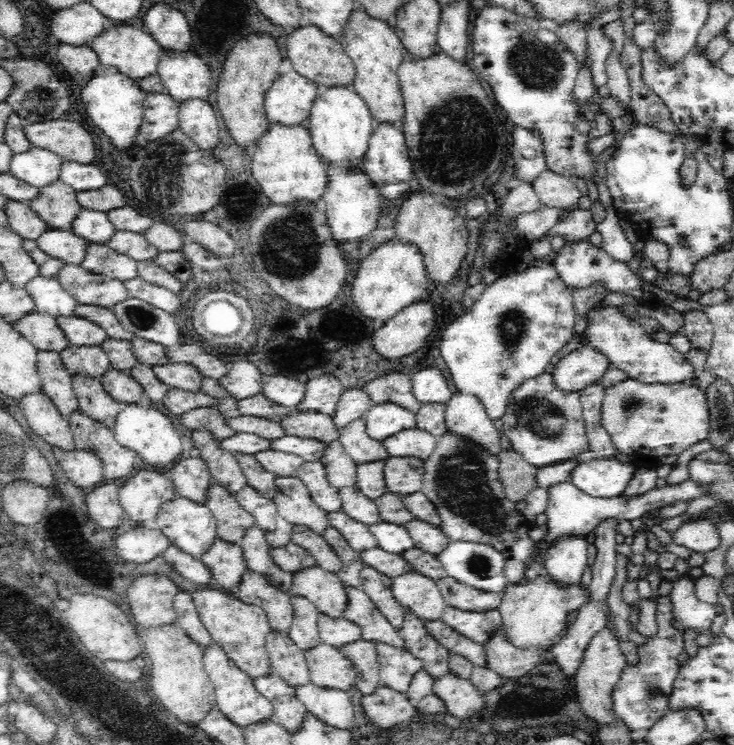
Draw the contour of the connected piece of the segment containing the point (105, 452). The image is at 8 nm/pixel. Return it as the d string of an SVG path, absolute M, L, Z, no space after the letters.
M76 409L69 417L76 449L90 450L103 461L106 481L117 482L130 476L138 467L139 459L134 450L118 445L113 428L94 421L94 418Z

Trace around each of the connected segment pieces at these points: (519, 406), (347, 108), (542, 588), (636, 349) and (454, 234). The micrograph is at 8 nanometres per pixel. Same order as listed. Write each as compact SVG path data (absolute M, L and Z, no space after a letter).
M550 369L540 376L531 377L520 385L513 393L507 406L507 412L500 418L504 423L504 435L512 443L511 448L519 452L526 462L532 463L536 468L542 468L542 466L550 466L560 460L570 460L578 454L585 455L580 456L582 459L590 456L586 424L582 416L581 392L559 391L554 384Z
M318 85L318 94L312 102L310 116L305 123L310 131L313 147L322 160L330 165L359 166L359 168L362 165L364 154L367 151L367 142L370 140L375 124L376 120L373 113L370 112L369 105L348 85Z
M542 573L534 580L524 583L508 583L501 594L502 600L498 609L503 620L505 639L522 650L548 651L555 645L554 638L566 629L568 613L578 611L584 604L592 602L590 588L584 589L581 583L560 583L548 573Z
M601 302L588 310L588 324L584 331L587 346L594 347L599 354L606 355L612 367L624 371L628 379L645 384L674 385L686 380L694 380L695 369L689 364L684 354L670 343L652 340L639 322L620 312L619 306L602 307Z
M410 194L396 218L396 238L417 245L422 253L429 280L434 284L448 284L467 255L469 232L459 212L438 204L430 194Z

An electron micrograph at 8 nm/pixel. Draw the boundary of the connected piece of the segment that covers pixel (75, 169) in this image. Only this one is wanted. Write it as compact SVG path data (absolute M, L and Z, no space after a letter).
M62 161L60 180L77 191L98 190L110 184L100 164L80 164L76 161Z

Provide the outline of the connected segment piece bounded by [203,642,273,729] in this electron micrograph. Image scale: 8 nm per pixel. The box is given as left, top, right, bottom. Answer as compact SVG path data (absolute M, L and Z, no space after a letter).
M212 642L208 648L203 649L203 666L210 679L211 686L215 688L217 709L226 715L240 728L244 729L254 721L262 721L266 717L273 718L273 704L258 693L254 681L237 664L229 659L225 649Z

